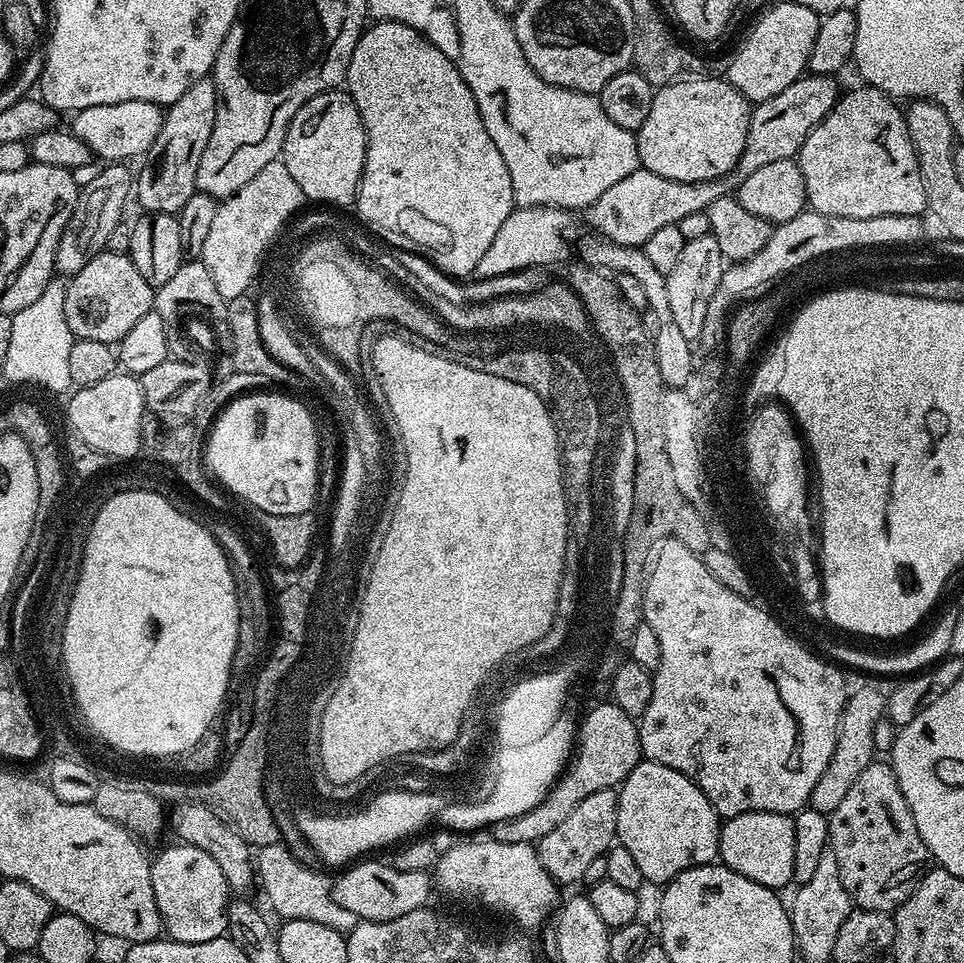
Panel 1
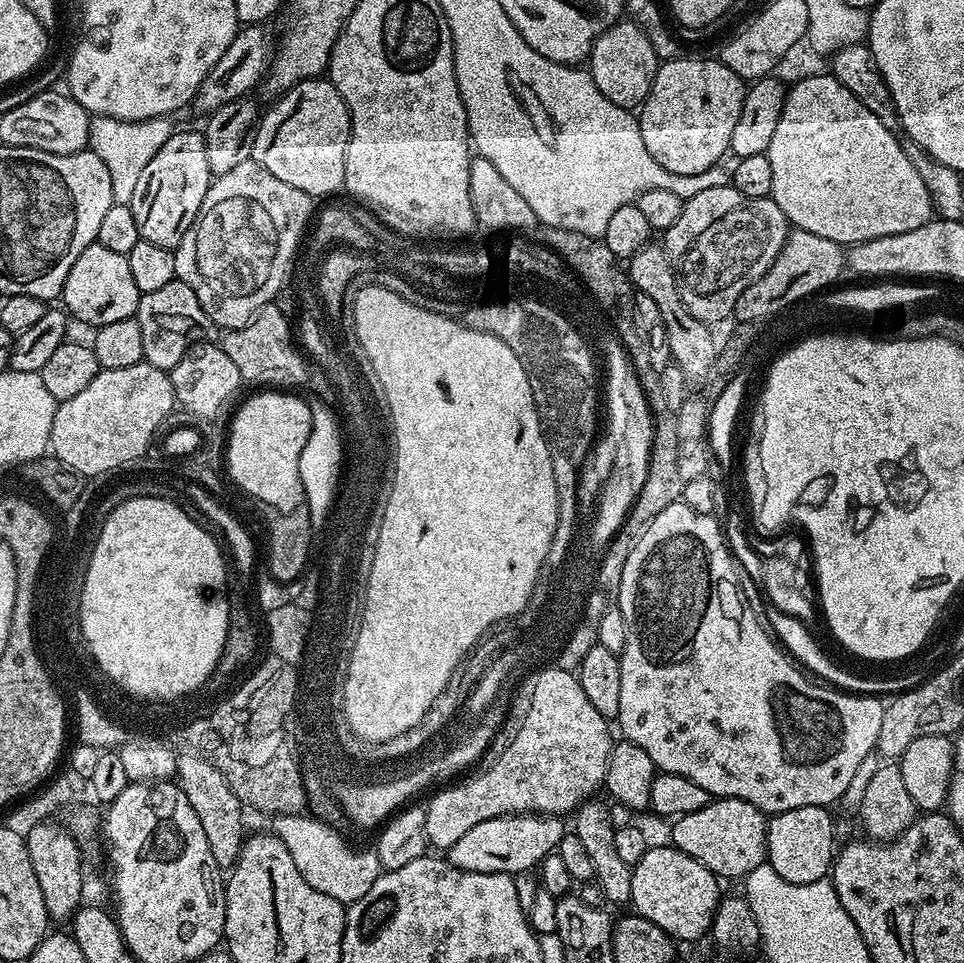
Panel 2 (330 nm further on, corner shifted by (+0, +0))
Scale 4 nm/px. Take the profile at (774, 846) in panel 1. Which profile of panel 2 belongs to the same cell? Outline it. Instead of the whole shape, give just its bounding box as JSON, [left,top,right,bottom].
[671,798,768,878]

